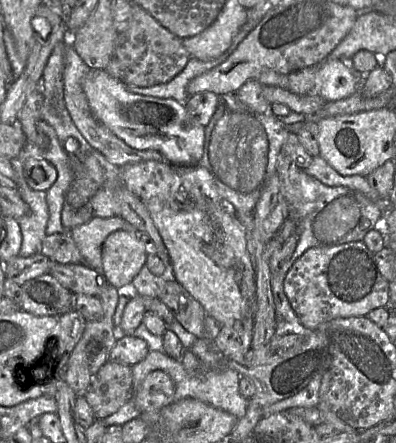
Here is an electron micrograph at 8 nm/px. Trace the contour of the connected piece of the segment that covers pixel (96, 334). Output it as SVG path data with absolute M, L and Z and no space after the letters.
M106 282L98 298L103 309L102 315L99 319L86 321L82 337L72 350L65 367L64 381L74 391L76 397L85 397L92 377L108 361L109 353L118 338L117 327L115 327L113 320L119 298L118 289Z

